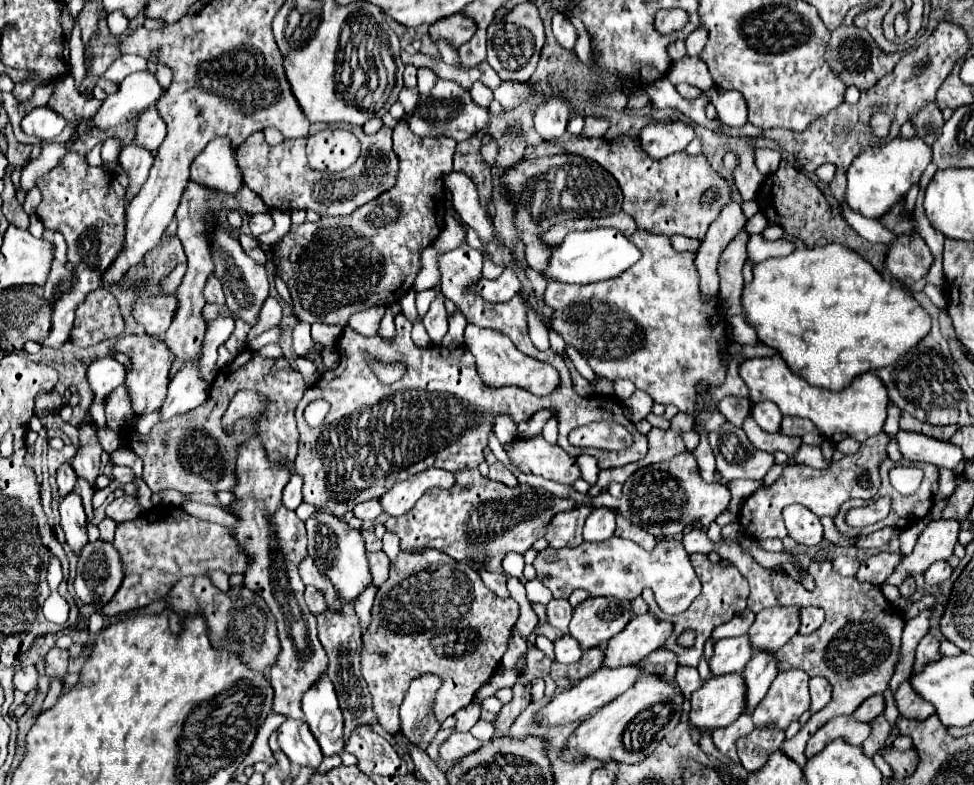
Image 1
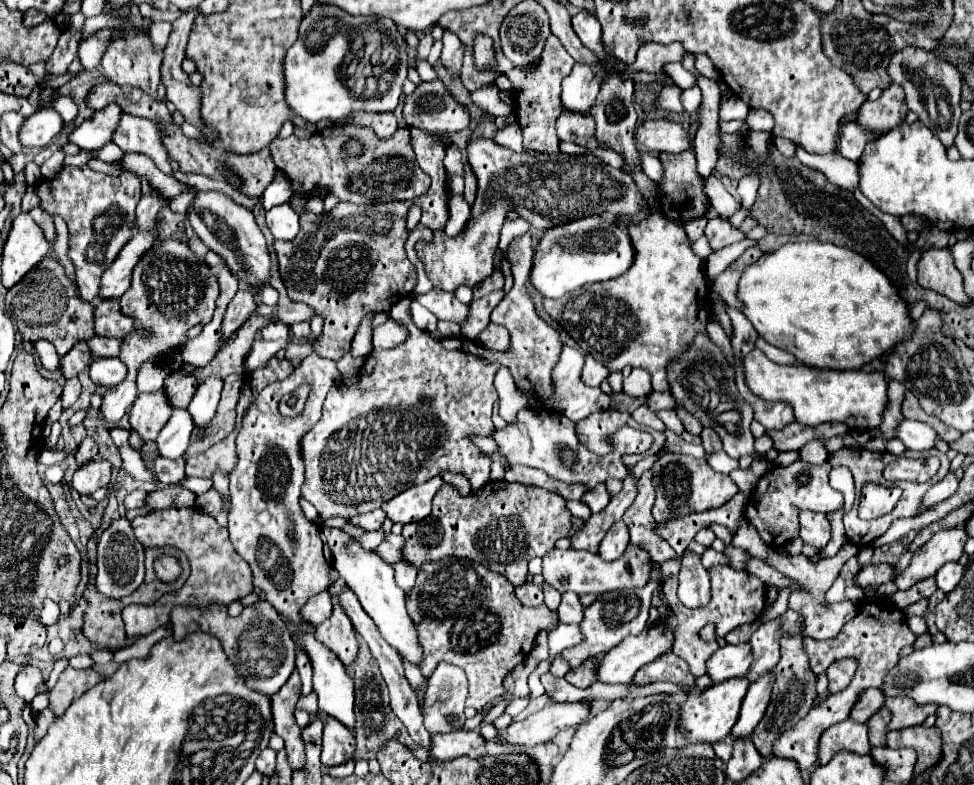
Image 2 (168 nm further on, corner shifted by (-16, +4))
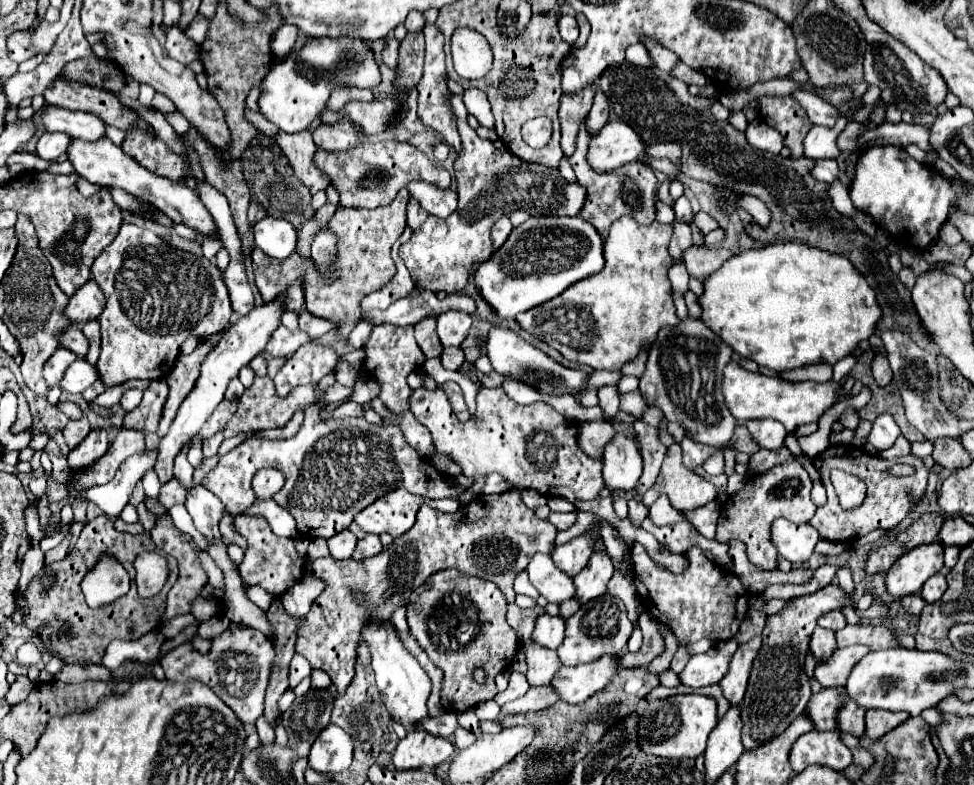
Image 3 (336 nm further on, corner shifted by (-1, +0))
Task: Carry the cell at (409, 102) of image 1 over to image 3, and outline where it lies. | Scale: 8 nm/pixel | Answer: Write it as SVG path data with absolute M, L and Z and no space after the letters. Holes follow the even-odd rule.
M387 37L387 41L389 41L389 45L385 47L381 61L383 61L391 71L397 71L397 63L399 63L399 43L395 41L395 37Z

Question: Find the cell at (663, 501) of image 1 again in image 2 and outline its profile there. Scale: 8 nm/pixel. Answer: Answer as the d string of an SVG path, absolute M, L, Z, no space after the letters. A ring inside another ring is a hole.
M678 453L664 455L658 463L654 463L652 471L656 487L656 501L652 507L652 515L656 521L722 507L738 491L736 483L728 475L714 471L704 459L696 459L690 455L678 455Z

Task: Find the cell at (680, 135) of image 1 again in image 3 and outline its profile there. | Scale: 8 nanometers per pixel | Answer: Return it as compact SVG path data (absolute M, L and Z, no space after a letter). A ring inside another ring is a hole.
M609 121L589 143L587 161L593 169L611 171L645 155L645 141L625 123Z

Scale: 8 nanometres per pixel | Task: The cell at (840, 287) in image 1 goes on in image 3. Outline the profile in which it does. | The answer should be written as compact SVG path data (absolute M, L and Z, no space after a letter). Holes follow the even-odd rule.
M773 243L763 249L739 253L725 261L703 285L705 293L699 297L703 323L739 355L777 373L813 363L835 365L839 359L851 355L861 341L867 341L881 319L881 307L873 289L847 257L803 243Z

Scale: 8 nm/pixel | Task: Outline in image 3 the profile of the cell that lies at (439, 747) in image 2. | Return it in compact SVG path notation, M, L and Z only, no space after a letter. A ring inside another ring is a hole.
M409 731L397 745L393 765L395 769L435 769L439 763L451 759L453 753L455 745L449 739L425 731Z

